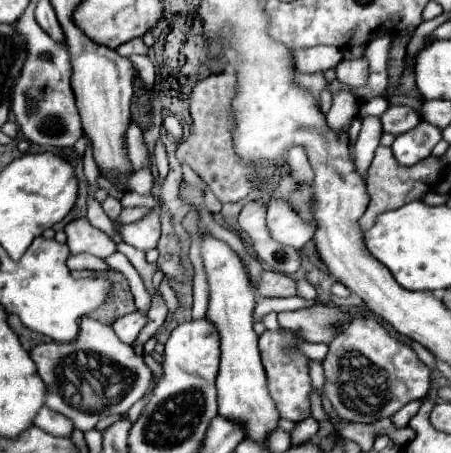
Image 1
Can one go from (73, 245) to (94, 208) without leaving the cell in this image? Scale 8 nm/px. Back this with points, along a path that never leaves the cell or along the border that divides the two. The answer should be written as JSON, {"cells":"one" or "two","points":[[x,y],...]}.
{"cells":"two","points":[[85,215],[94,227],[107,233],[114,240],[114,243],[117,244]]}

